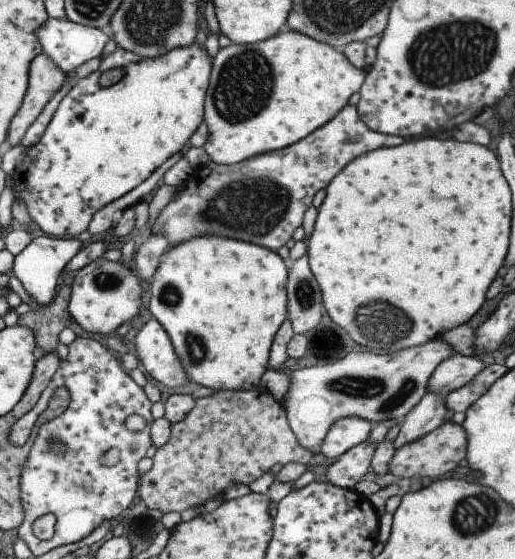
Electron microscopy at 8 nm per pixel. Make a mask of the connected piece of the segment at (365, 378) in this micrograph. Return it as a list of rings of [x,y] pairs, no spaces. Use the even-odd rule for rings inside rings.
[[[285,319],[272,340],[267,368],[290,376],[288,392],[282,403],[285,418],[300,446],[312,454],[318,452],[318,444],[323,442],[328,428],[340,418],[362,418],[370,424],[384,420],[400,422],[426,393],[427,382],[436,366],[455,354],[438,338],[398,352],[350,352],[329,364],[290,370],[284,362],[289,358],[286,346],[292,336],[291,324]]]

